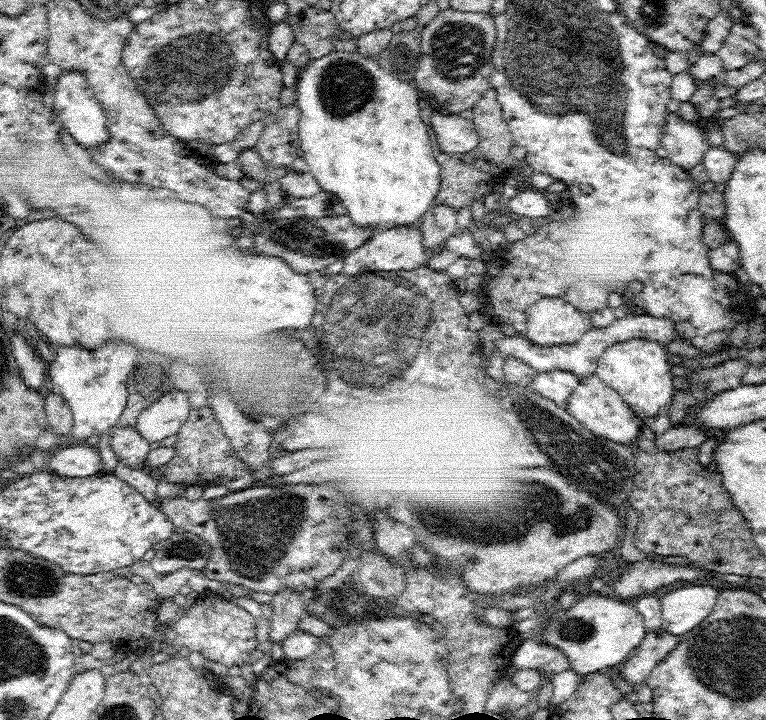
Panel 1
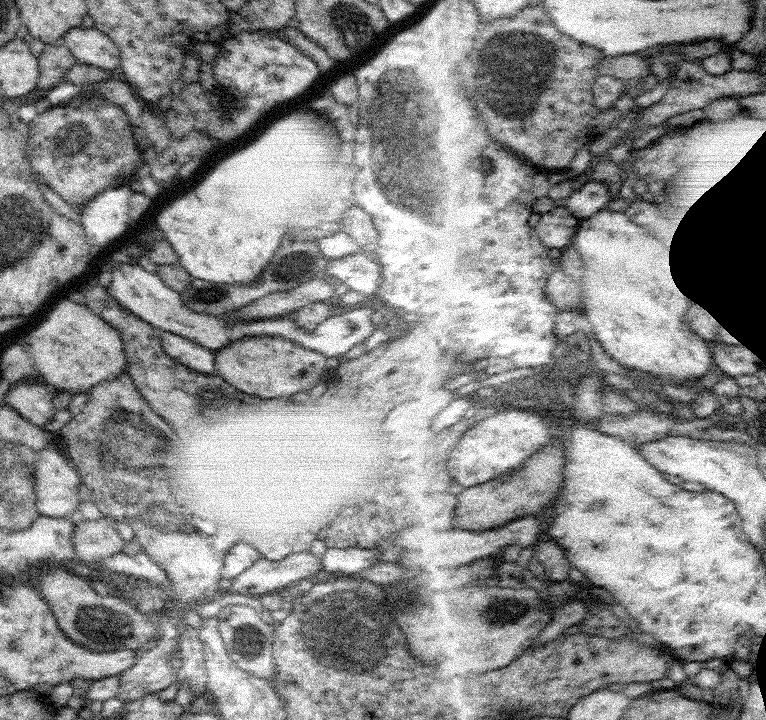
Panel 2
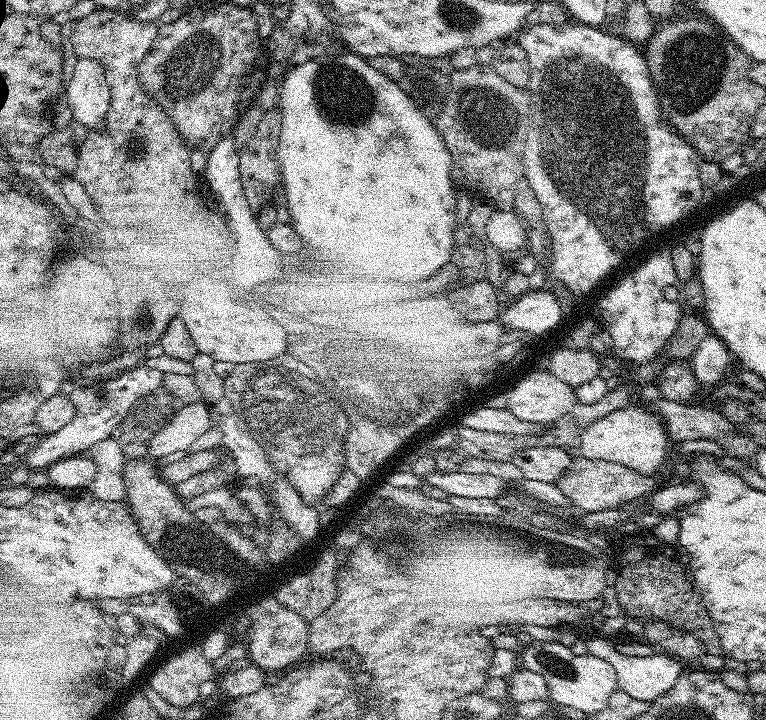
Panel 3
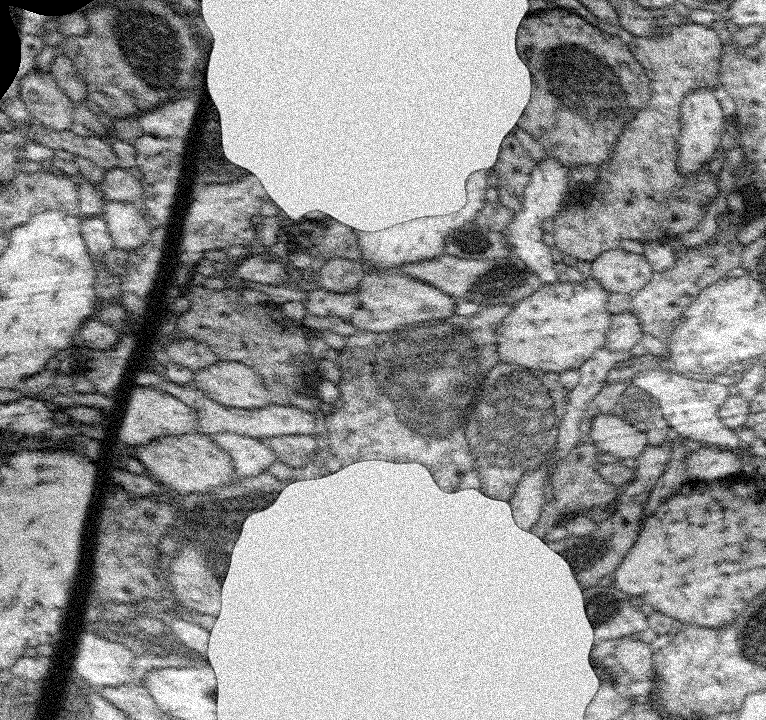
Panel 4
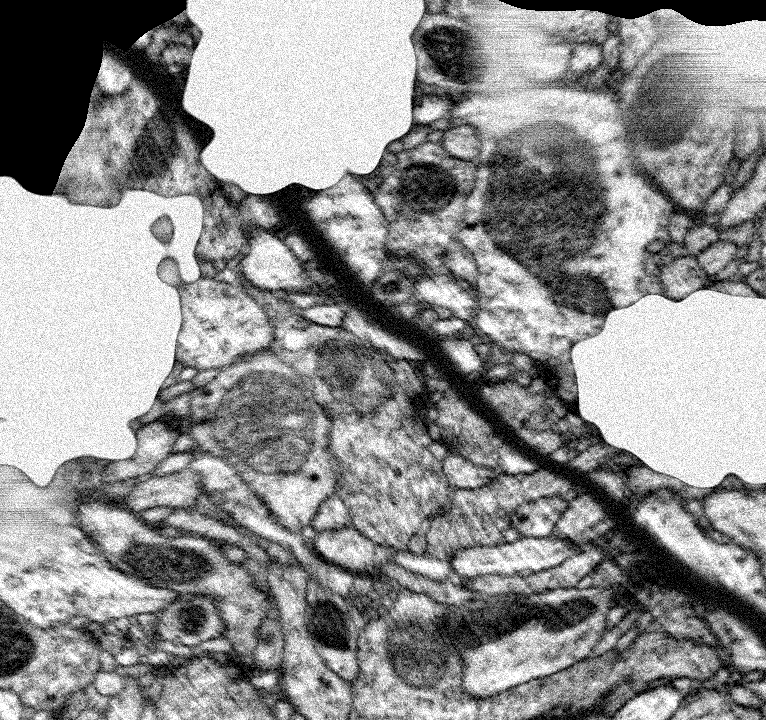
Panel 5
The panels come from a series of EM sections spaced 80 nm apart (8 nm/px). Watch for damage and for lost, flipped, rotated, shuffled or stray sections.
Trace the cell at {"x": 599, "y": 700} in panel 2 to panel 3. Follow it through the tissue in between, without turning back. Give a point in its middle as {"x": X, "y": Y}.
{"x": 643, "y": 678}

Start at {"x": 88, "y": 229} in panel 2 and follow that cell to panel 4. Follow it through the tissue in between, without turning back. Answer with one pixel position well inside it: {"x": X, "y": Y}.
{"x": 549, "y": 182}

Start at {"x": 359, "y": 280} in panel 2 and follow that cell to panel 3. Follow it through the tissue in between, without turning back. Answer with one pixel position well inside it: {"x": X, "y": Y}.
{"x": 503, "y": 228}

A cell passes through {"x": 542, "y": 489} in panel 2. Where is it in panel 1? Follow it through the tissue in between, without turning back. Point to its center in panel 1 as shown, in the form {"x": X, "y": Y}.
{"x": 595, "y": 407}

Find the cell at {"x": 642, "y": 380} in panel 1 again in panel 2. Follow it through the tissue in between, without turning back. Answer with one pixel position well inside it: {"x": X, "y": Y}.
{"x": 493, "y": 445}

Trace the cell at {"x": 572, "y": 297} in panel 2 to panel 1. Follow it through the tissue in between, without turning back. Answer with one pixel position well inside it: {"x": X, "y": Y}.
{"x": 686, "y": 145}

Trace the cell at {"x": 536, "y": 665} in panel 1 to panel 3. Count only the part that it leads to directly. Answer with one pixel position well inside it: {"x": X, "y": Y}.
{"x": 523, "y": 684}

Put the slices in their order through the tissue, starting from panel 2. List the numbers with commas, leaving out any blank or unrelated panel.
2, 5, 3, 4, 1

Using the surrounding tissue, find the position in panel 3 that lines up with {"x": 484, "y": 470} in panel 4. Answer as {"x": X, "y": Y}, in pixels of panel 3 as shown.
{"x": 326, "y": 455}

